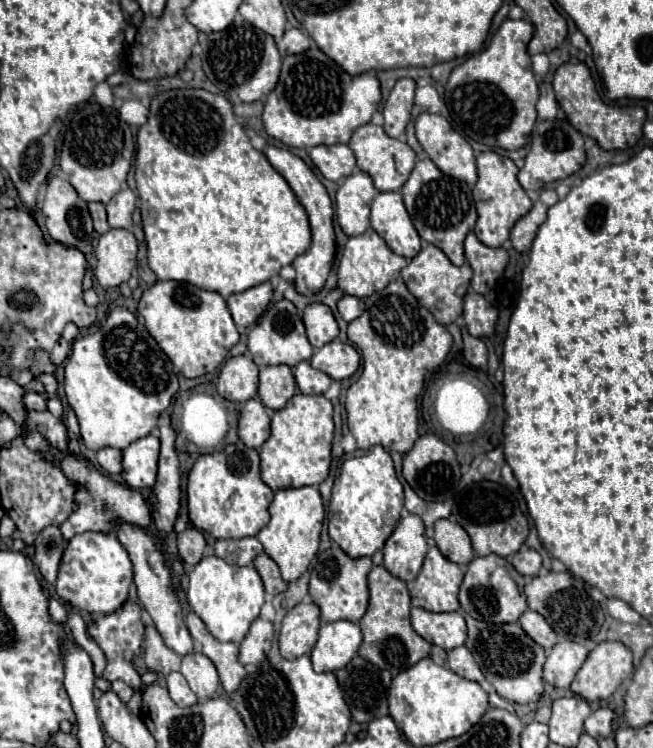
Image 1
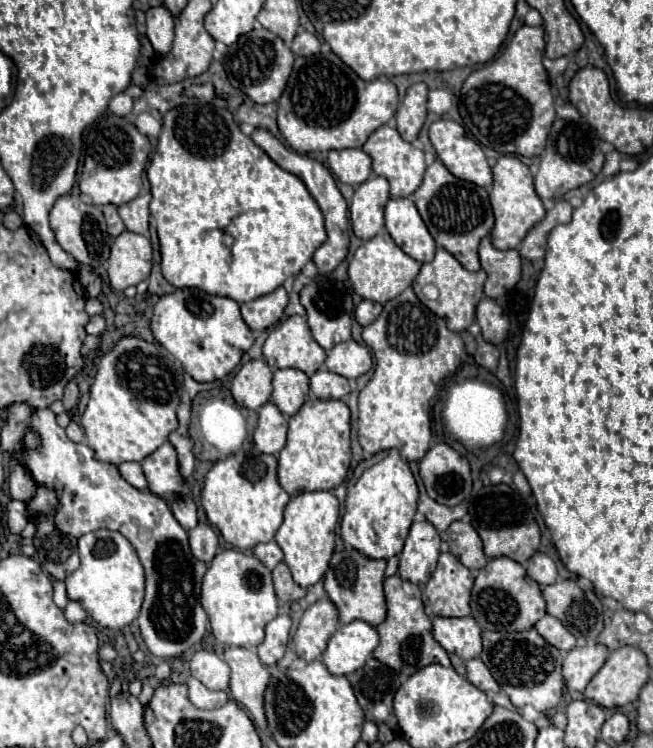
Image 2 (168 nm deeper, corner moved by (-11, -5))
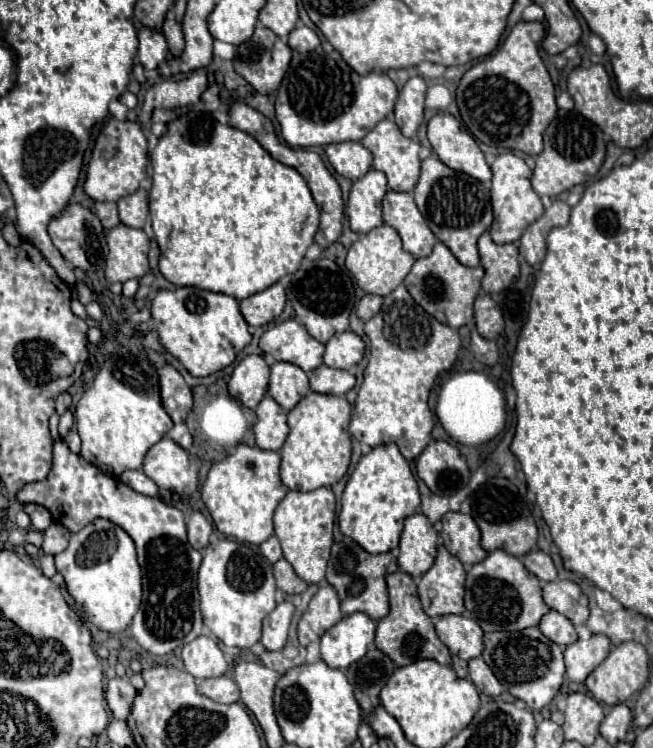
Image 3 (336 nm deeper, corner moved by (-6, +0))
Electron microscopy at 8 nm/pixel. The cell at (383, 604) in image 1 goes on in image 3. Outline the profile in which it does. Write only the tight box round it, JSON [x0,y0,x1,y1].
[376,571,450,665]

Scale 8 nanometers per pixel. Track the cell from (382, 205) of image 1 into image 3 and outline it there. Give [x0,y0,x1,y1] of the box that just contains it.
[382,191,436,257]

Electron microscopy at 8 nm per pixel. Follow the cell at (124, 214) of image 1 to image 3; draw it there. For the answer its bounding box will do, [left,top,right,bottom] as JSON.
[118,189,148,227]

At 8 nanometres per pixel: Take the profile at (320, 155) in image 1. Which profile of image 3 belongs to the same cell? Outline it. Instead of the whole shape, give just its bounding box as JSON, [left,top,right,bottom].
[326,141,372,179]

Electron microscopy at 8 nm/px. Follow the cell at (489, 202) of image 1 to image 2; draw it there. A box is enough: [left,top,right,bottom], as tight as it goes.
[489,156,545,250]

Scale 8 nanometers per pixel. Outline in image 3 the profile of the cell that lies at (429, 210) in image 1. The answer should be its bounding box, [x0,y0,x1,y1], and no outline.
[414,155,492,267]

